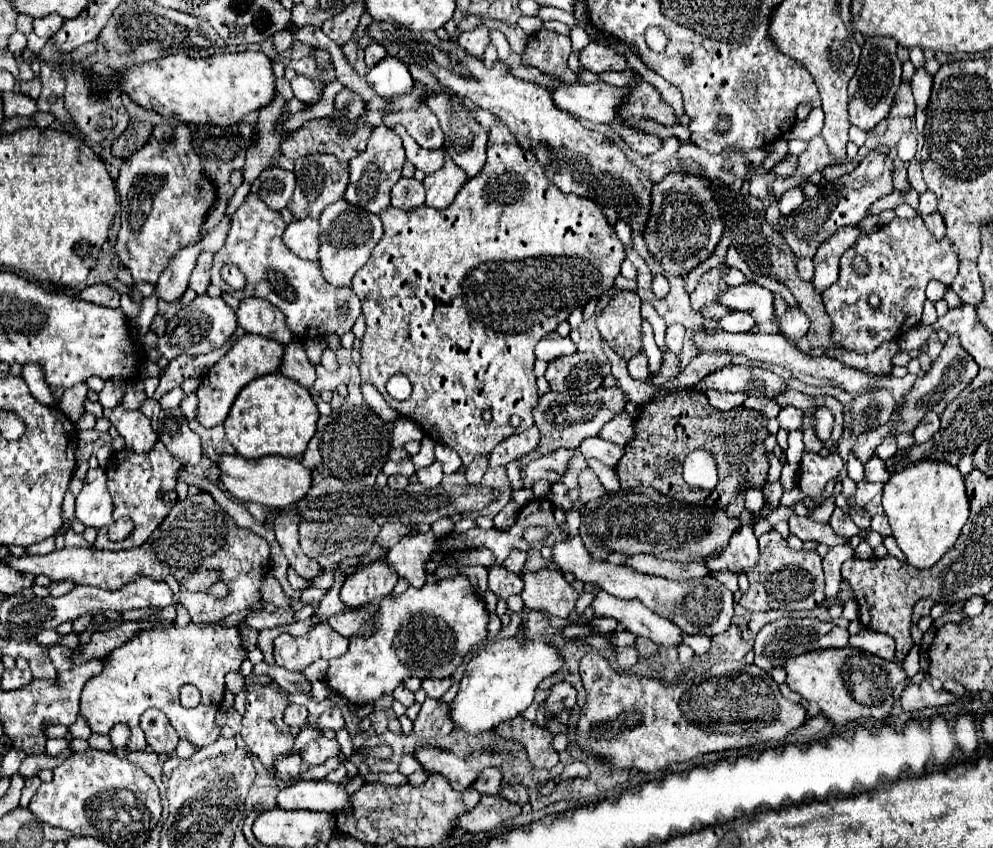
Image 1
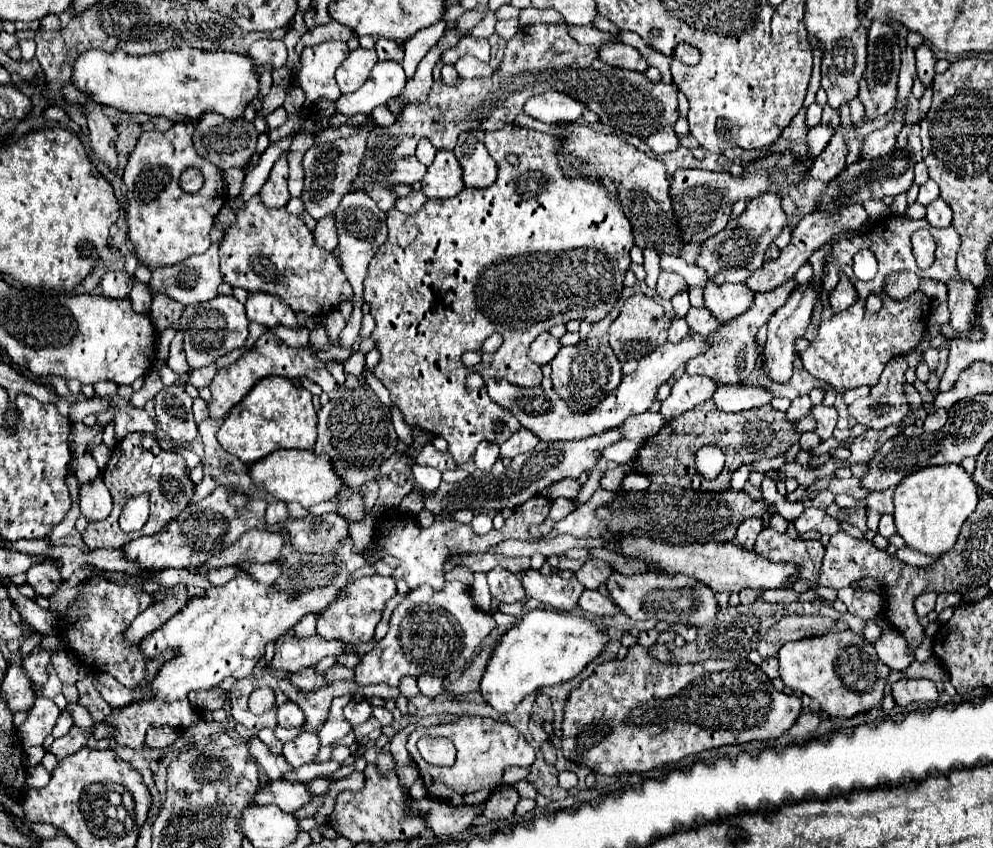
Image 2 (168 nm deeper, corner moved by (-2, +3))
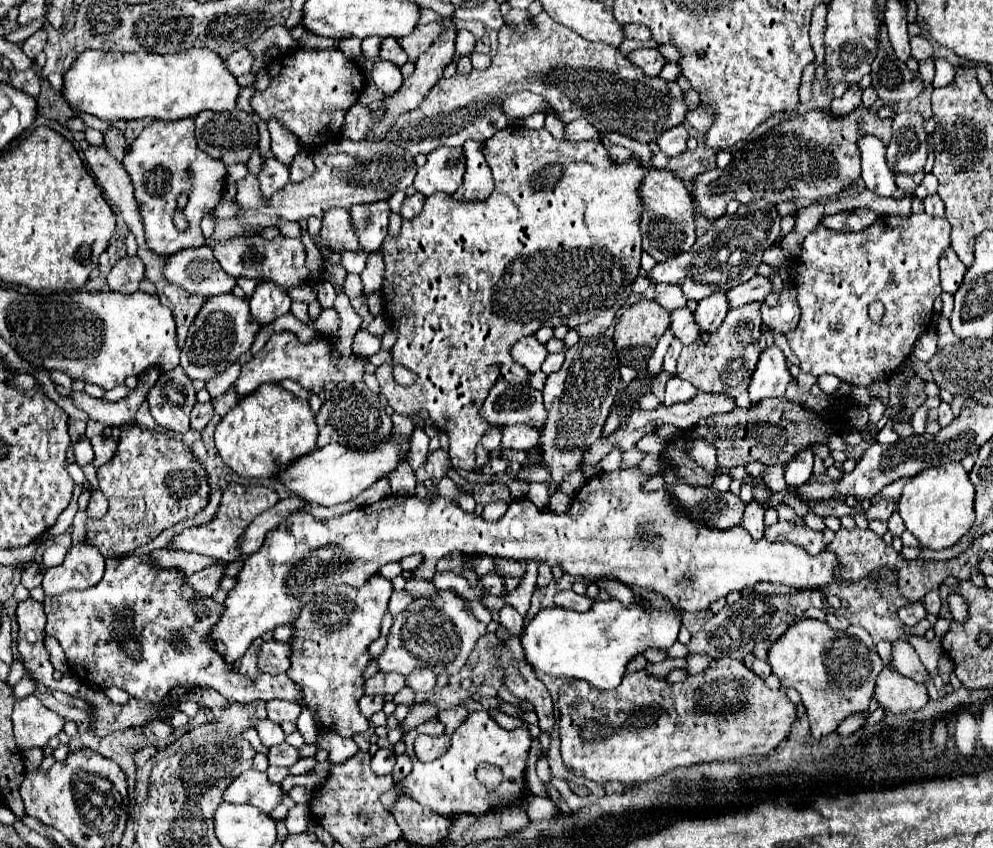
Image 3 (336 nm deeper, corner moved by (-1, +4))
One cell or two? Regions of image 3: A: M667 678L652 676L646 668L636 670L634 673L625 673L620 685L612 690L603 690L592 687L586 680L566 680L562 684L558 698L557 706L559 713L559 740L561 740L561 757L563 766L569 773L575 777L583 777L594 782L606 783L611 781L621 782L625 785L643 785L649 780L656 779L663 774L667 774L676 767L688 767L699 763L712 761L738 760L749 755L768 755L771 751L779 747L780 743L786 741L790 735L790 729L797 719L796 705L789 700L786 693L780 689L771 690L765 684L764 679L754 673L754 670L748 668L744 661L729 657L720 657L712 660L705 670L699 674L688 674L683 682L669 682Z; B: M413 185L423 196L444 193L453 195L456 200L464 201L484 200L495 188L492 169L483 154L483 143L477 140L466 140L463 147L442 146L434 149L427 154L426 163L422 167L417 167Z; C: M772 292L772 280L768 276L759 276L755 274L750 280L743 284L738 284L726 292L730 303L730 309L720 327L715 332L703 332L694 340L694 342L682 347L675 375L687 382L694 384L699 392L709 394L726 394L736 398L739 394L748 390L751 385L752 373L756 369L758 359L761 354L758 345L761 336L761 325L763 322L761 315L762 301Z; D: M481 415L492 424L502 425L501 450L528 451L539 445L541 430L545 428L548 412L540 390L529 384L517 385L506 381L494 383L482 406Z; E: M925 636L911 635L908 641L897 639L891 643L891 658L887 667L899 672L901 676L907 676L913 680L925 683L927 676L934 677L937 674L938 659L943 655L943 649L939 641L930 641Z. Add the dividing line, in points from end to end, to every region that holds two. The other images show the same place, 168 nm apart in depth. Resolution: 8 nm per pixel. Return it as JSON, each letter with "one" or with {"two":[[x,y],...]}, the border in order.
{"A":"one","B":{"two":[[463,147],[464,172],[462,181],[452,194]]},"C":{"two":[[761,301],[752,301],[730,309]]},"D":{"two":[[504,427],[513,423],[523,423],[540,431]]},"E":{"two":[[909,640],[909,643],[915,649],[919,660],[929,674]]}}

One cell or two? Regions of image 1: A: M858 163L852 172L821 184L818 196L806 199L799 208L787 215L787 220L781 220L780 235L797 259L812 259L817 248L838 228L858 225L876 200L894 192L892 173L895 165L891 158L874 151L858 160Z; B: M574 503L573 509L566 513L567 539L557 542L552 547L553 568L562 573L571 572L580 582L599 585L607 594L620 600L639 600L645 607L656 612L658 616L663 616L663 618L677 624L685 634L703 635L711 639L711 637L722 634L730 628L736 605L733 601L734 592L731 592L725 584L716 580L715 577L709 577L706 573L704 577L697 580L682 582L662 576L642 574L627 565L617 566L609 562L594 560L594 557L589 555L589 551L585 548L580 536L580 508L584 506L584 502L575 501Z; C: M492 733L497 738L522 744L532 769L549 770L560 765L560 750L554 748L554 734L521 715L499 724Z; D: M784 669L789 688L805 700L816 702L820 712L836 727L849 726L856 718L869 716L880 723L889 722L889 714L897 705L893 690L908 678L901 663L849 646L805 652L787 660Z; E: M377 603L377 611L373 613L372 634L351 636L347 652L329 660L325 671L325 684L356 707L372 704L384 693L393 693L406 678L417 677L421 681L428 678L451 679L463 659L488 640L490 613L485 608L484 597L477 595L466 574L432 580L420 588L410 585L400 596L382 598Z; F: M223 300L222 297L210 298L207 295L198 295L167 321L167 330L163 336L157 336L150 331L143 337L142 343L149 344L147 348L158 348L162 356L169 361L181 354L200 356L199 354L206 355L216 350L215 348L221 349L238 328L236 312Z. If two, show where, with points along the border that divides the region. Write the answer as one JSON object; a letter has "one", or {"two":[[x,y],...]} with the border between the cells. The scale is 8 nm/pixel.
{"A":"one","B":"one","C":"one","D":"one","E":"one","F":"one"}

